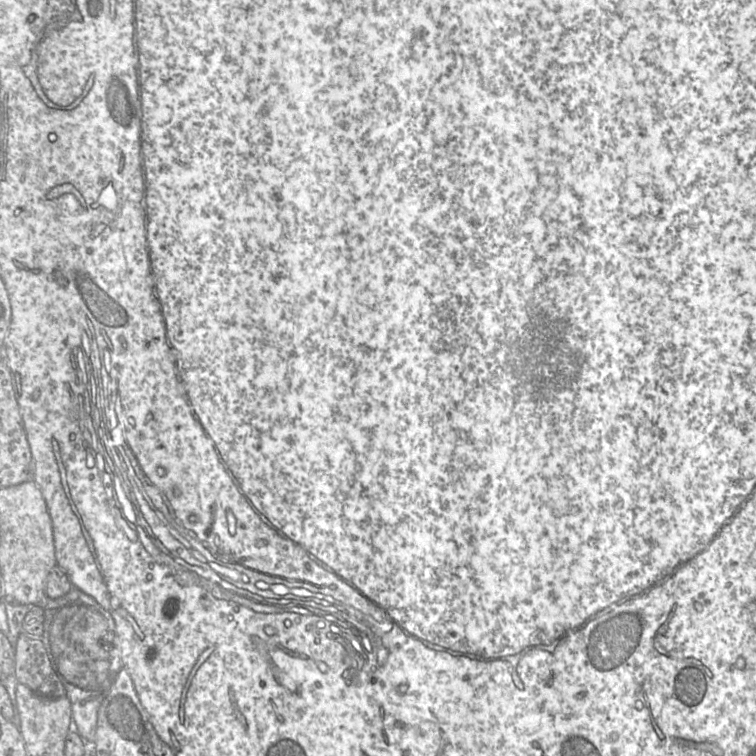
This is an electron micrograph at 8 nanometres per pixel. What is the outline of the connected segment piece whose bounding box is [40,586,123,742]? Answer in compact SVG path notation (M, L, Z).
M74 586L59 598L44 598L40 605L44 610L41 640L70 700L73 729L85 742L93 742L100 705L123 668L120 651L116 649L114 618L92 597Z

